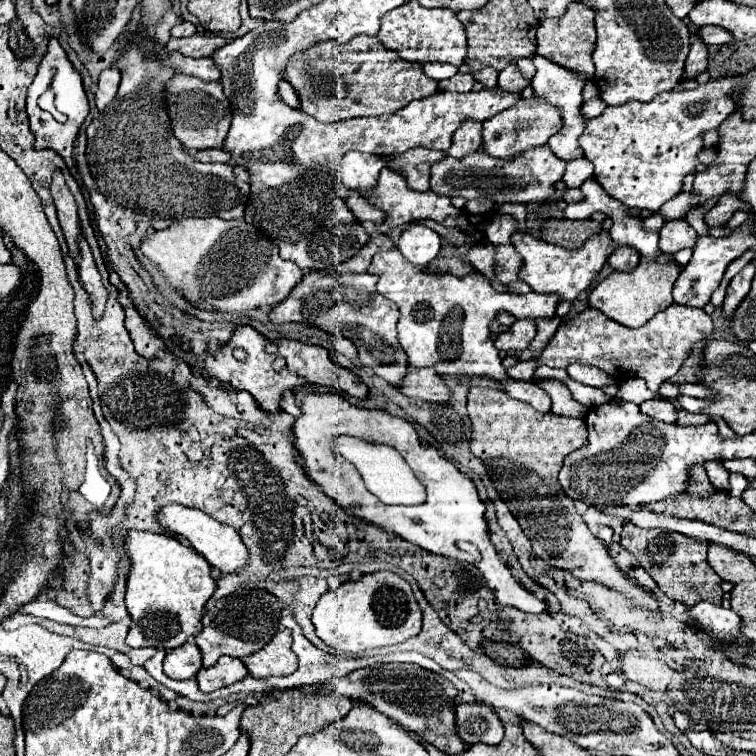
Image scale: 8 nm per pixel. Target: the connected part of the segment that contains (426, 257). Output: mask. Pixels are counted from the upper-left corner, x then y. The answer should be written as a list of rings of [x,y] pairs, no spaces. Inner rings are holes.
[[[413,223],[397,237],[397,249],[405,255],[407,261],[423,267],[437,257],[441,249],[441,239],[433,229]]]

